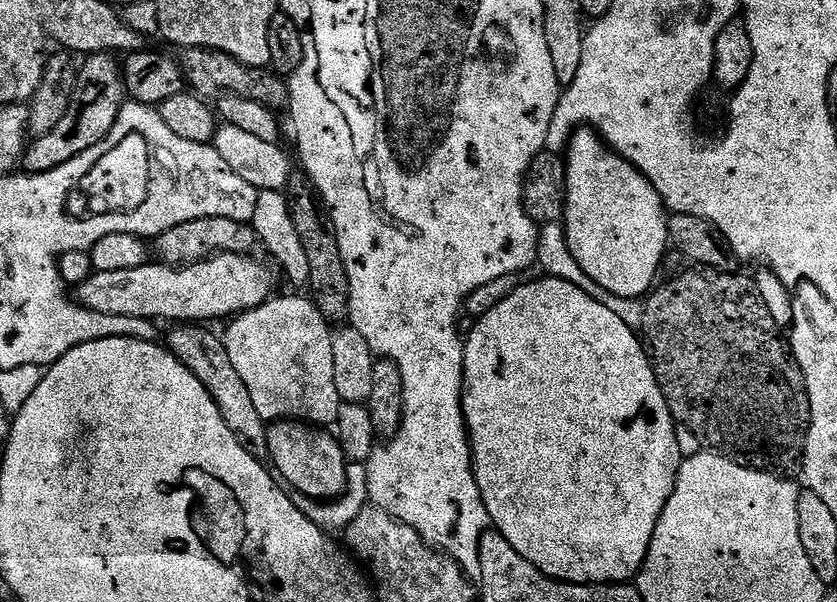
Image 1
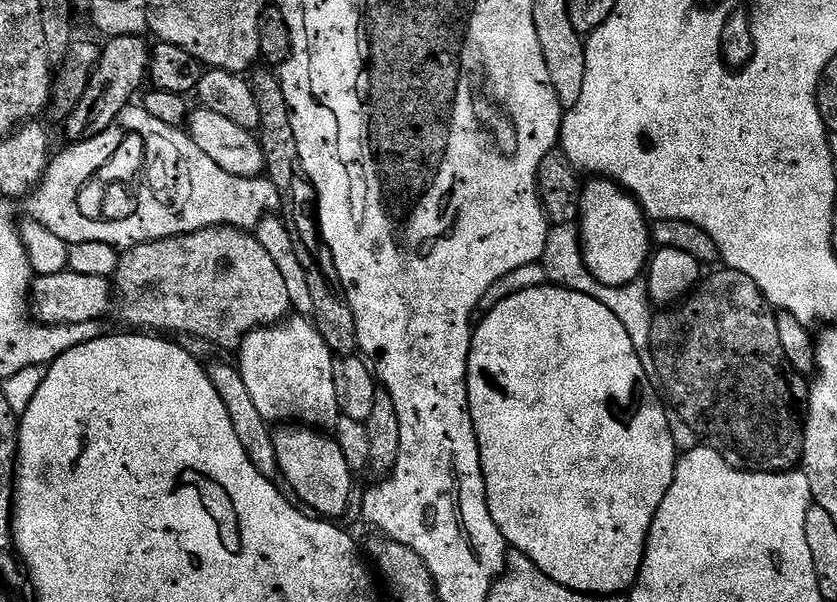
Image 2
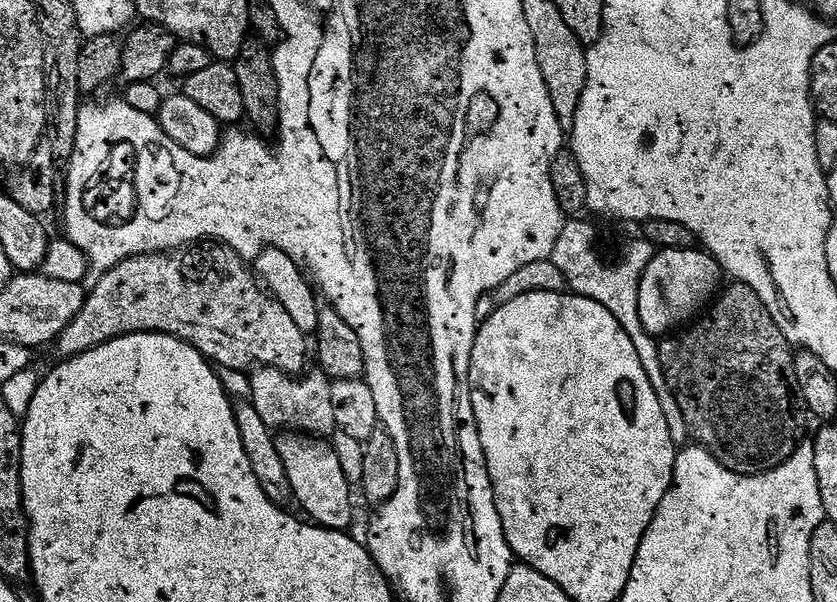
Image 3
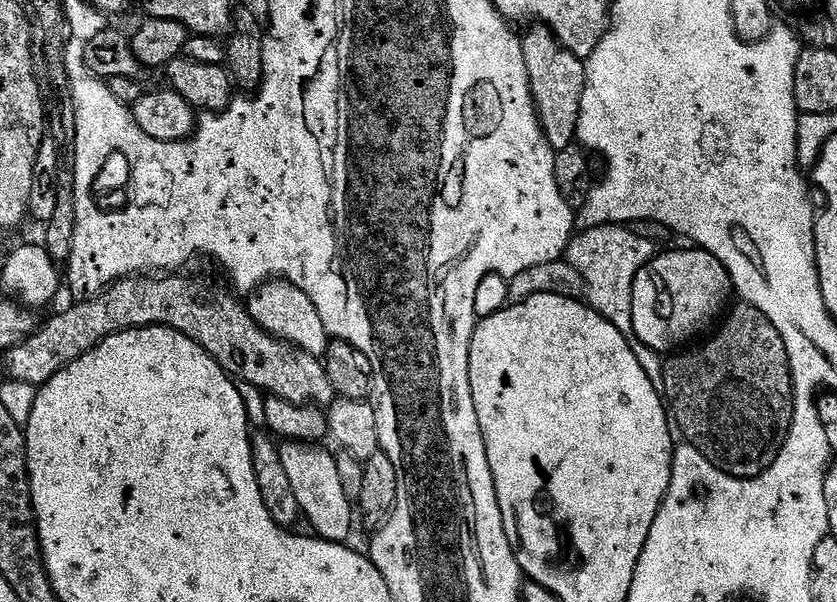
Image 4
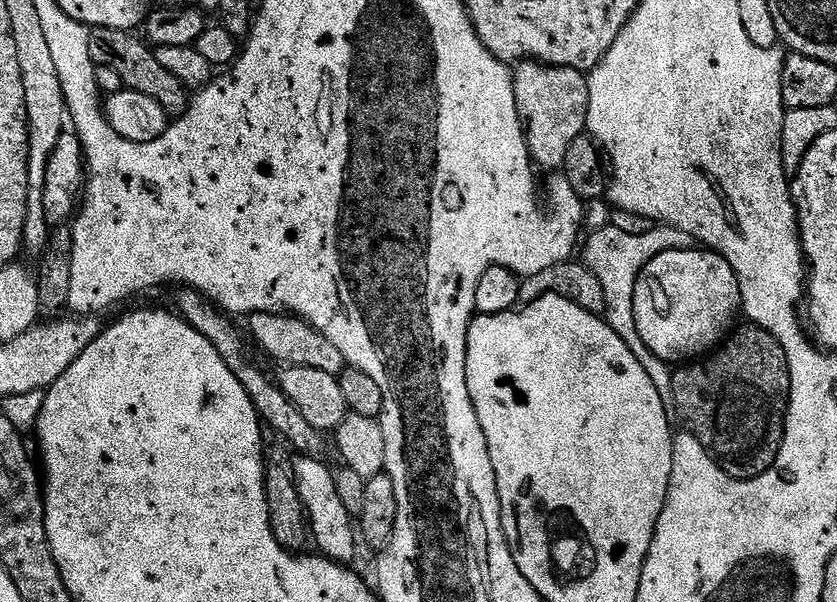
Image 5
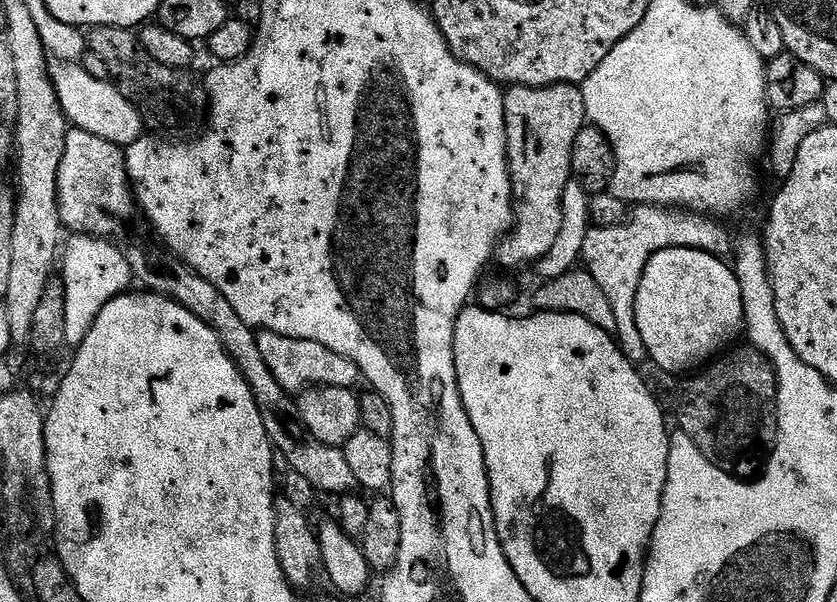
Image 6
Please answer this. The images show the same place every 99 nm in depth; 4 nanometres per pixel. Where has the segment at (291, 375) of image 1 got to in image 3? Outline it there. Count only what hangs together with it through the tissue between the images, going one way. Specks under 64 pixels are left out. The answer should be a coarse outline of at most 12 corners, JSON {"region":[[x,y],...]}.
{"region":[[253,371],[250,403],[273,430],[331,437],[332,381]]}

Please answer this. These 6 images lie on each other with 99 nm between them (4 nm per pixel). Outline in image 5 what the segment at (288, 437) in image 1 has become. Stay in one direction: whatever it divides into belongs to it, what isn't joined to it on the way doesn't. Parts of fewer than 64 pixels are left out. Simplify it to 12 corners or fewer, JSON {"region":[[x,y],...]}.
{"region":[[315,456],[290,471],[319,555],[356,556],[354,517],[333,469]]}

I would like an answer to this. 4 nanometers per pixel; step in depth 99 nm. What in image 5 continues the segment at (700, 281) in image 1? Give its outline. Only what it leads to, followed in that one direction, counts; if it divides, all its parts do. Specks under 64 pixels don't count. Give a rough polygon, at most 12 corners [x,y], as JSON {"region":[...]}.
{"region":[[737,327],[672,374],[674,412],[727,476],[774,466],[788,359]]}

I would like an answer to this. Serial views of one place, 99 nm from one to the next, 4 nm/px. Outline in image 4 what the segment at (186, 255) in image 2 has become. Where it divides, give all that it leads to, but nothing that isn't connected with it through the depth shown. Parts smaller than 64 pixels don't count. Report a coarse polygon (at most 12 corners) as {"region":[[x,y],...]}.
{"region":[[136,274],[6,353],[39,386],[114,334],[173,328],[229,376],[327,406],[321,357],[245,301],[184,274]]}

